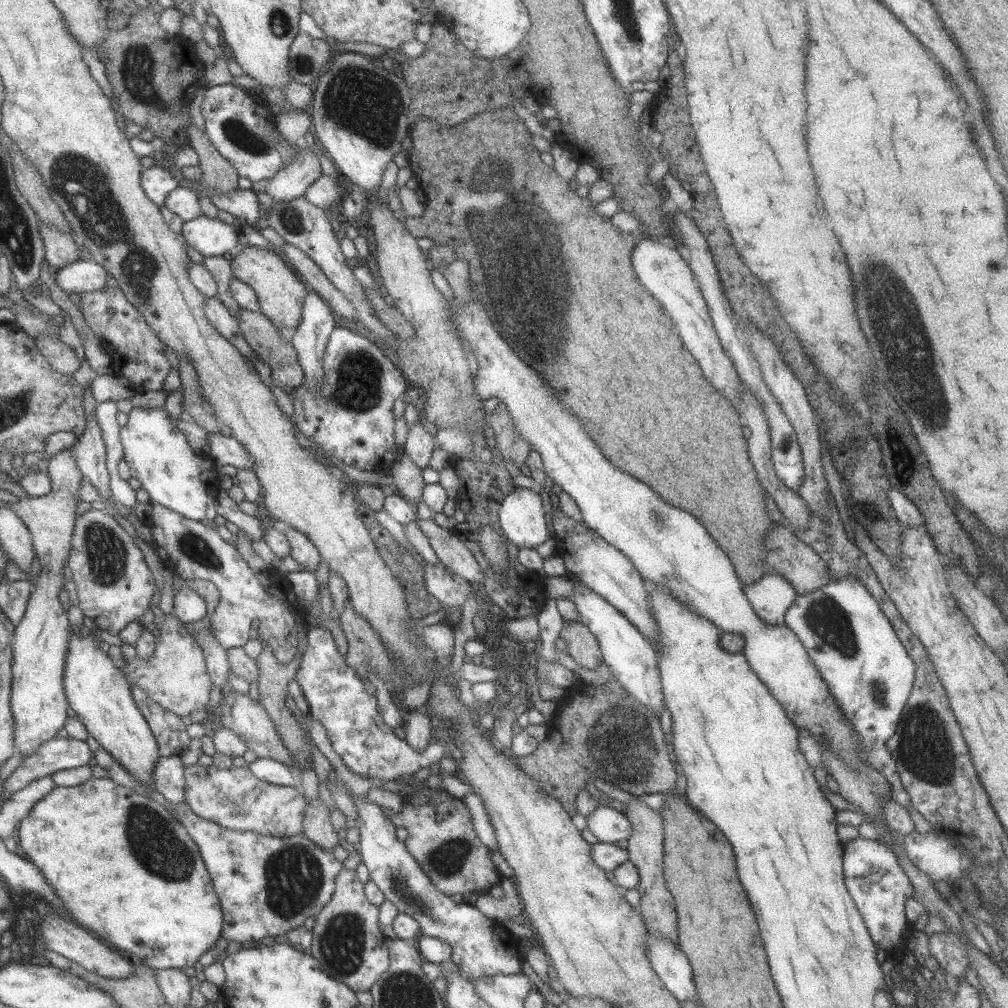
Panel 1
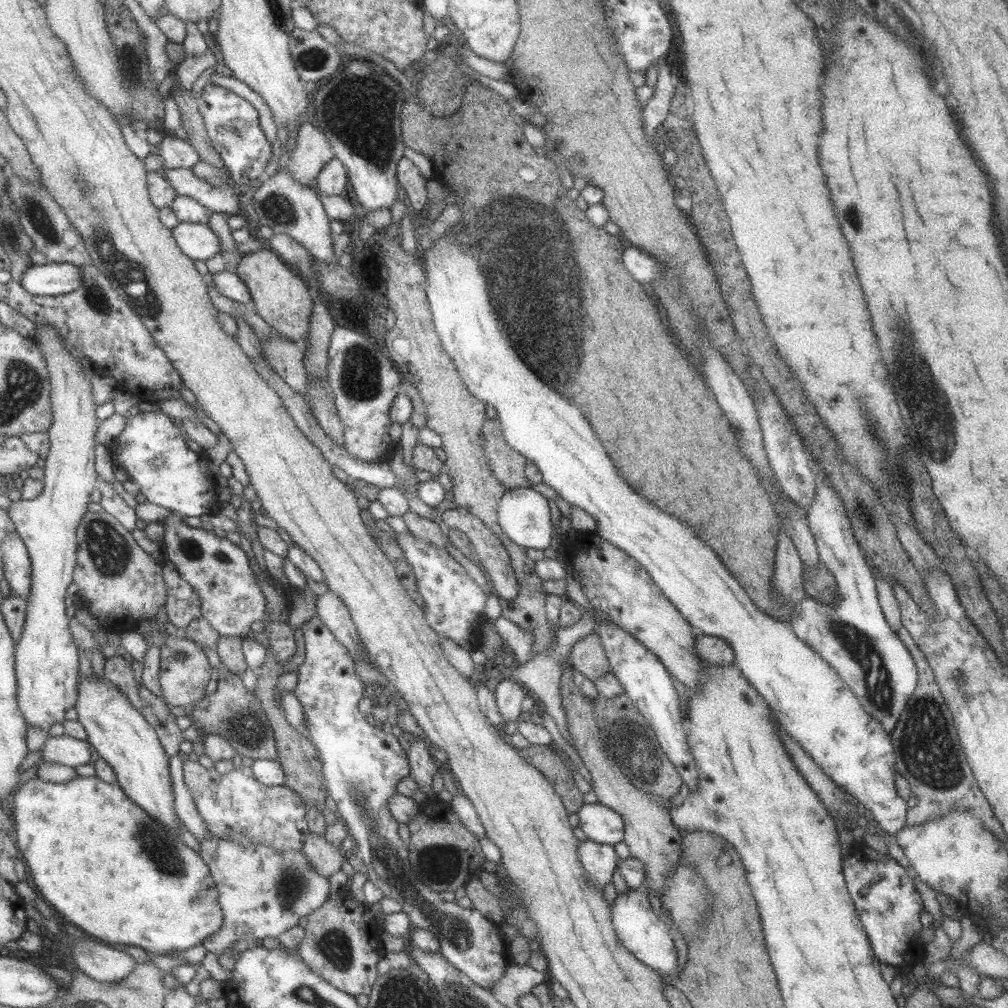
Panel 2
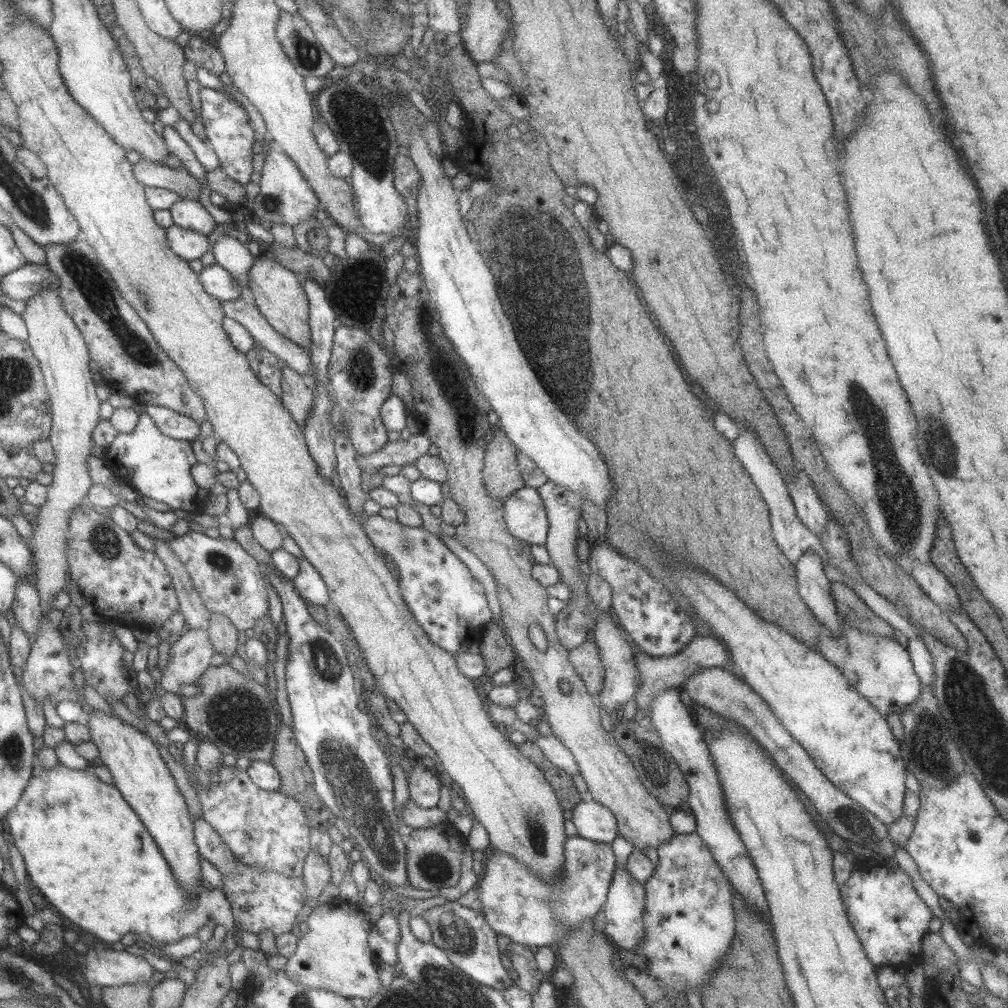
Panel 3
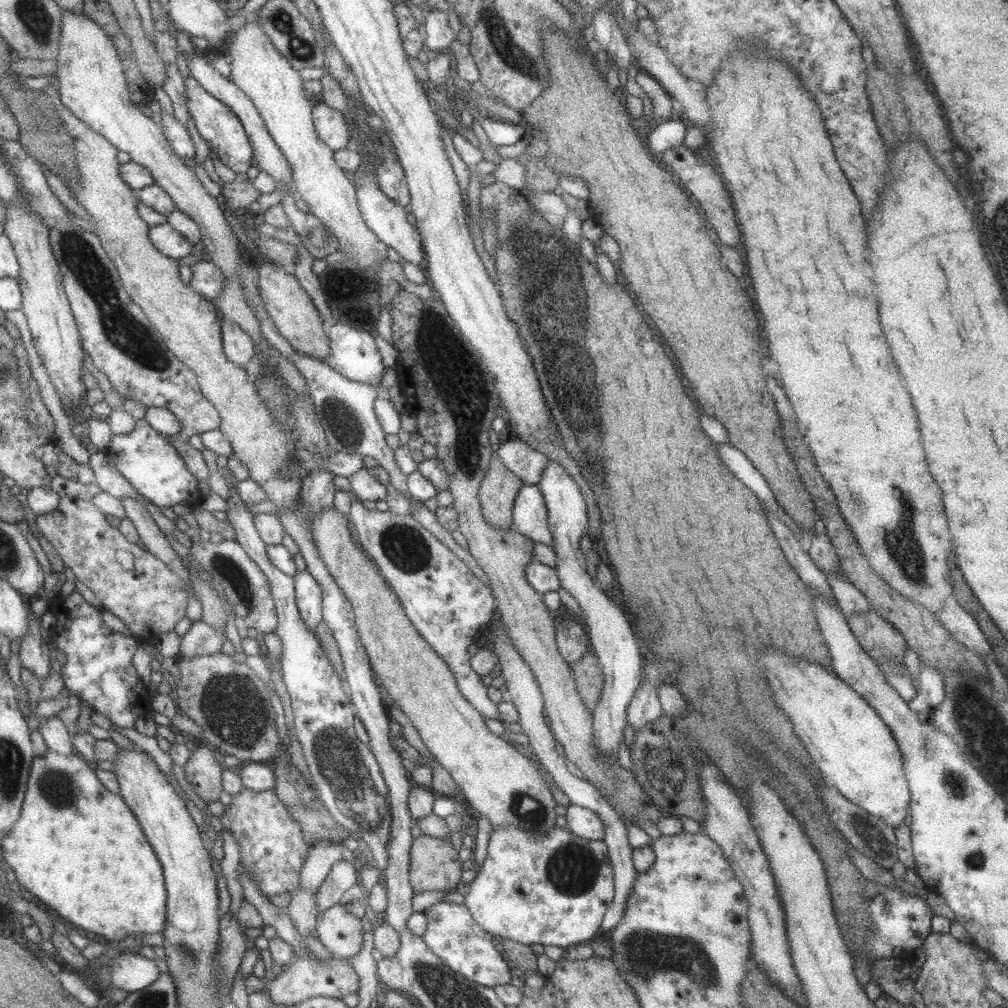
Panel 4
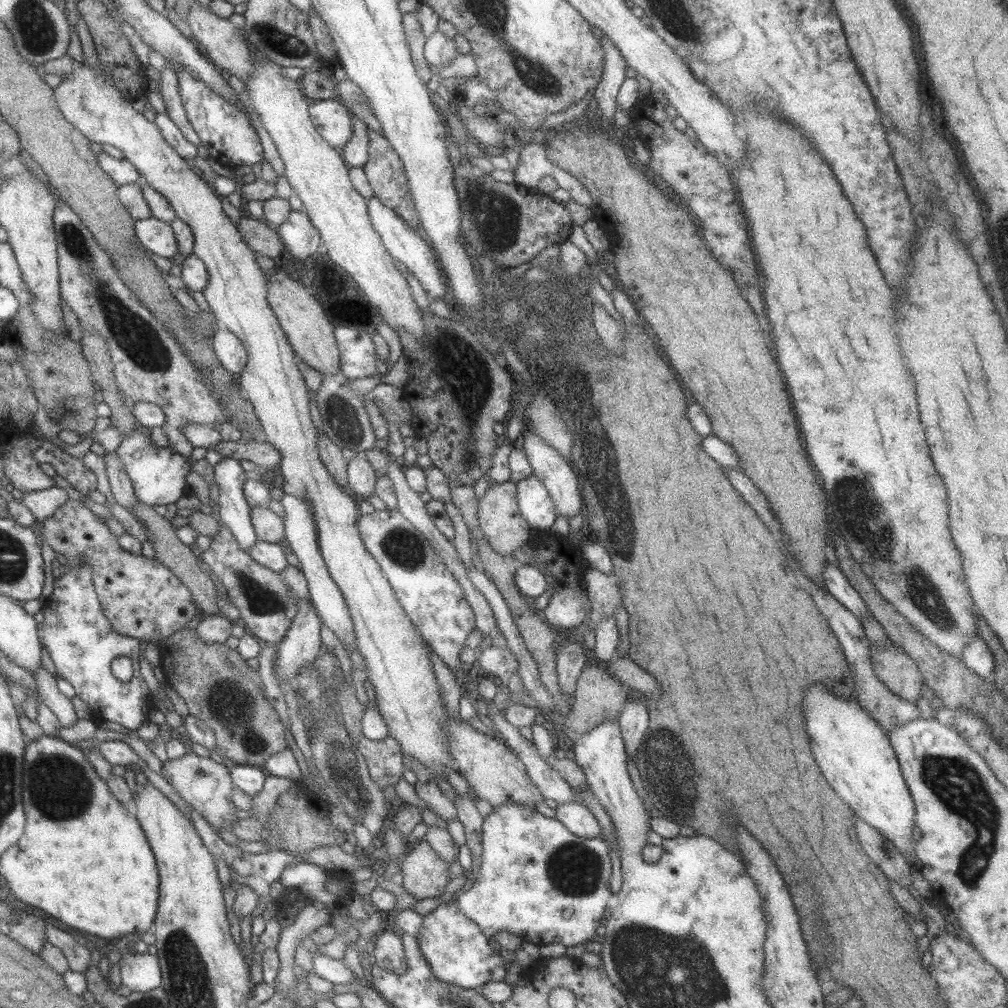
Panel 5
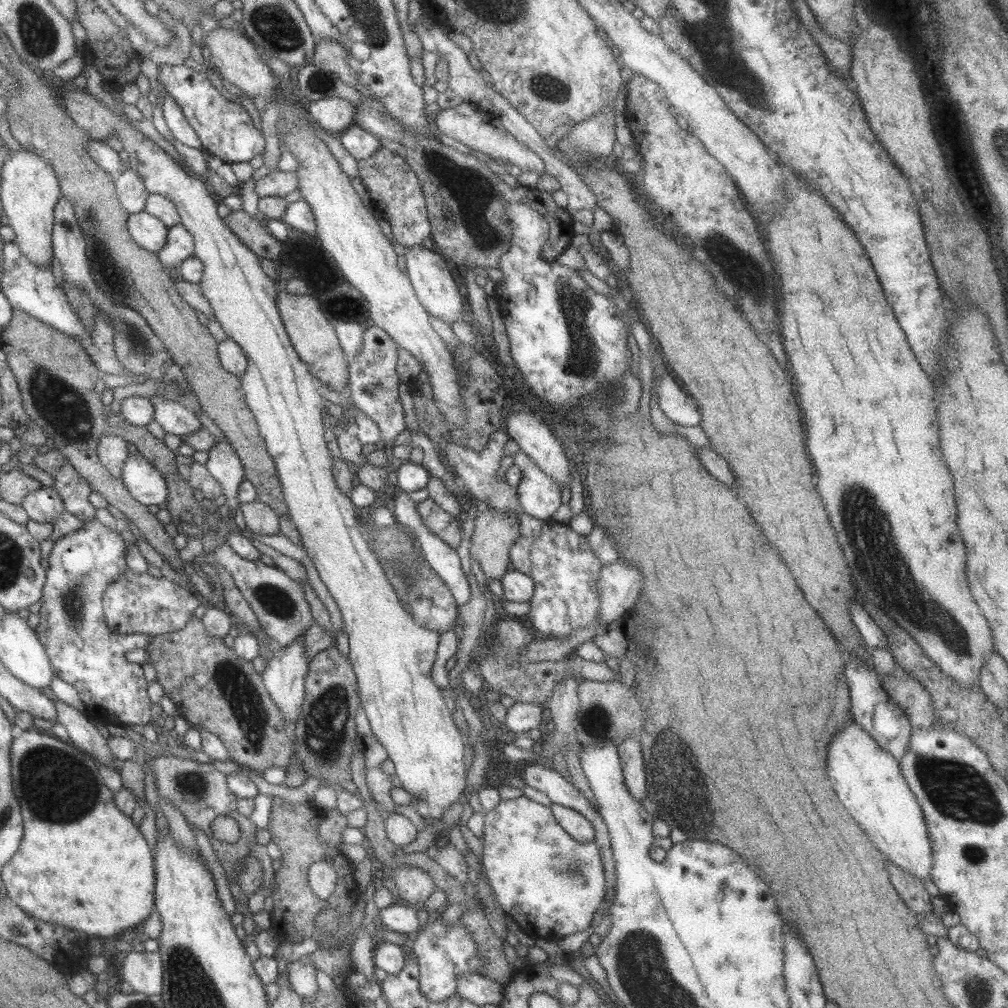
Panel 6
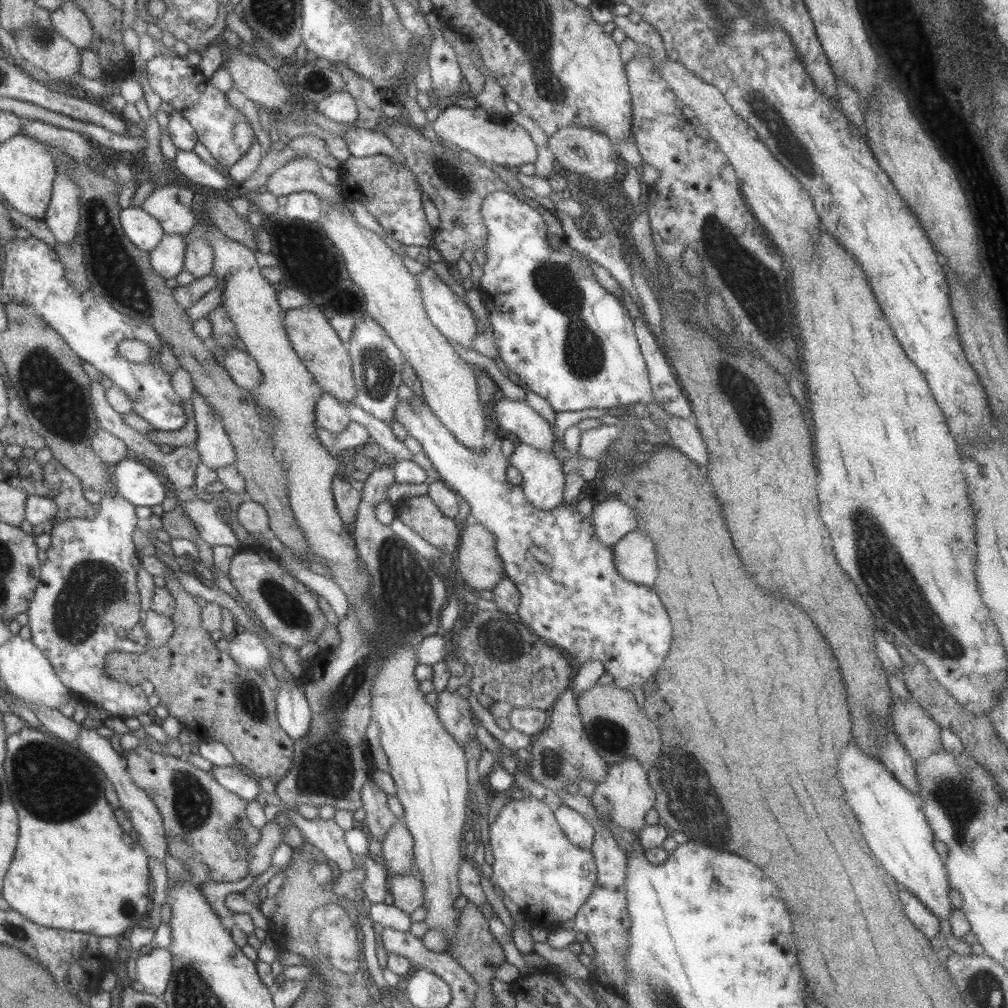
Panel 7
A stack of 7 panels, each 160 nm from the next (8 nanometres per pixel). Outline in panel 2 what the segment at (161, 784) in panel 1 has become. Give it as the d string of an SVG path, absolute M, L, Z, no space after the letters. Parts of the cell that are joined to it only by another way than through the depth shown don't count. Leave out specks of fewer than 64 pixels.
M178 755L170 756L168 759L173 806L178 820L187 828L187 832L190 832L199 842L199 840L204 840L209 832L195 808L195 803L193 803L187 786L183 782L181 761L182 758Z

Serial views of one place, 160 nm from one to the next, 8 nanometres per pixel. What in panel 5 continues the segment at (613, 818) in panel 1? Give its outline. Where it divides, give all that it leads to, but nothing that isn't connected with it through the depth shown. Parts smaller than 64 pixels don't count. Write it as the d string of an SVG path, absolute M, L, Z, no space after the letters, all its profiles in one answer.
M581 803L557 804L557 819L569 832L584 839L601 837L601 826L593 813Z

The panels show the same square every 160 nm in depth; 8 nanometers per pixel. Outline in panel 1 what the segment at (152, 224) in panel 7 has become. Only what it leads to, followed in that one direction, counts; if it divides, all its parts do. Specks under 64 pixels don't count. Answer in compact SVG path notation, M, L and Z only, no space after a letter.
M201 215L193 220L183 221L180 234L202 256L221 256L238 243L238 230L233 223L229 225L218 218L211 220Z

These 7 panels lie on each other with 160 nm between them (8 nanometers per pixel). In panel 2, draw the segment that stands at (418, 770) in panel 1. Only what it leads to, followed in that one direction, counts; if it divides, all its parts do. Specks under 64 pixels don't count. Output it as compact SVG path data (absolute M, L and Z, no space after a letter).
M317 616L306 620L298 631L304 639L304 658L296 670L297 681L292 690L303 708L305 729L303 733L314 744L321 761L322 783L328 796L335 801L336 816L345 823L348 834L357 843L355 854L363 862L365 877L371 881L385 897L401 904L401 908L410 920L412 927L422 928L432 932L440 941L438 951L460 970L473 984L491 990L497 980L504 975L508 963L508 943L499 936L502 934L499 925L483 917L472 906L459 906L443 901L438 892L429 890L411 870L408 861L408 850L399 835L398 822L391 816L388 809L389 798L396 794L395 785L401 778L409 776L407 752L401 749L397 739L391 733L385 733L377 726L371 726L365 721L365 715L357 710L357 700L369 693L353 670L353 659L347 649L335 640L331 631Z

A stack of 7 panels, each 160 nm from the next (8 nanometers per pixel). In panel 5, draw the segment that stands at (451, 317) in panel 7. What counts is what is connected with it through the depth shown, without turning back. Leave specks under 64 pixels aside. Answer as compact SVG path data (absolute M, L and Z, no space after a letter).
M372 197L366 203L370 223L380 236L385 250L395 261L397 260L406 266L408 272L418 280L427 297L443 300L443 296L447 294L447 282L441 274L440 264L435 259L431 244L427 240L422 240L416 231L405 224L405 221L397 216L396 212L393 212L393 209L381 204L380 200Z

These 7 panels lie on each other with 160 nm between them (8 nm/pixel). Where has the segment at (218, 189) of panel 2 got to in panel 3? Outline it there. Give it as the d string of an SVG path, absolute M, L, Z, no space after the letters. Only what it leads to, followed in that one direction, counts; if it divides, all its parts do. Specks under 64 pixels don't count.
M140 160L131 166L133 179L144 187L164 188L183 198L198 198L200 186L187 171L173 170L159 163Z

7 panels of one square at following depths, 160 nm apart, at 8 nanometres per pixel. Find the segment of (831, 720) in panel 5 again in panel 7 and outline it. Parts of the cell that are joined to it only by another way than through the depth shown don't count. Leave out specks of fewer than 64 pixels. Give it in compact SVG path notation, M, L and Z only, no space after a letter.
M852 741L845 747L841 758L839 758L839 780L841 780L841 786L845 790L847 802L849 802L851 810L859 822L859 828L861 828L861 834L863 834L867 846L873 850L875 858L879 858L881 866L887 870L887 874L895 880L897 886L909 890L913 896L916 896L917 900L933 916L936 916L940 921L949 920L953 906L947 895L950 889L948 874L943 860L939 858L939 854L933 848L934 836L925 820L919 794L907 792L901 784L893 779L893 775L889 774L889 771L879 760L861 752Z

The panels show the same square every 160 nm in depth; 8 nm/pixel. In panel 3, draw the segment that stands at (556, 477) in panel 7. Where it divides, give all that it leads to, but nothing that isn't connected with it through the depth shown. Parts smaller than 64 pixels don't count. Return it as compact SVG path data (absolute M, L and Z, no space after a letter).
M523 485L502 503L507 532L530 546L543 546L548 530L547 514L536 489Z

